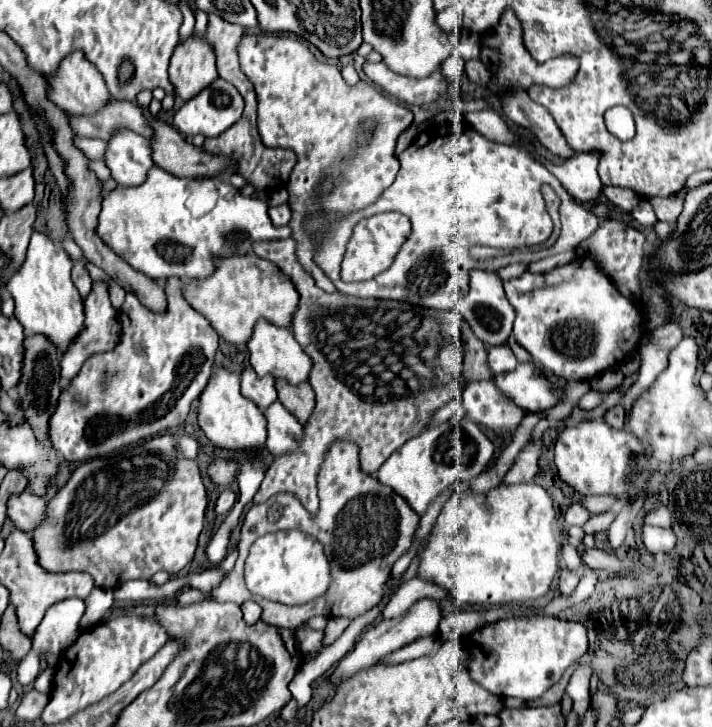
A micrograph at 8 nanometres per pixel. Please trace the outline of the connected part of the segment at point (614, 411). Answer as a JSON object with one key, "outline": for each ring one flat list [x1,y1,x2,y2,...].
{"outline":[[618,404,614,408,608,408,604,414,604,420,612,426,612,428,624,428,624,408]]}

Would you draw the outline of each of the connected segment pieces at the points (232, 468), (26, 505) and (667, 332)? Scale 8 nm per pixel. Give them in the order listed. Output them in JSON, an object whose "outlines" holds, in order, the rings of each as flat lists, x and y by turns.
{"outlines":[[[214,460,208,468,208,476,214,480,214,484,220,484,224,488,228,488,232,484,232,478,236,474,236,462,230,460]],[[28,492,12,496,8,502,8,518,18,530,32,532,46,518,46,500]],[[668,322,656,330,650,332,652,334,652,342,644,344,640,348,642,354,642,366,638,372,638,380,634,382,634,386,628,390,624,402,626,402,626,410,632,408,634,400,656,380,656,376,668,366,668,354,670,350,682,340,682,330,678,326,678,322]]]}

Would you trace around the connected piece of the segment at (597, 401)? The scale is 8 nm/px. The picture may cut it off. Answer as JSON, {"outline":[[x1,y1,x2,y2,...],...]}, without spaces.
{"outline":[[590,390,587,394,585,394,581,398,581,402,578,403,582,409,590,410,593,409,601,404,603,395,599,392]]}

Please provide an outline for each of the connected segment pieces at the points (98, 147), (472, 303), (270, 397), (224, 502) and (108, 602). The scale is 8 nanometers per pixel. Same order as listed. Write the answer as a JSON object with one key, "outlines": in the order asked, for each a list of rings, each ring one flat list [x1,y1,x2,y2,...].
{"outlines":[[[76,138,76,146,92,160,104,160,104,148,106,142,104,140,96,140,96,138]],[[472,270,470,274,470,290,468,294,456,304,454,308,458,314,462,314,466,318,466,322,470,324,470,328,474,330,474,334,488,346,498,346,498,344,506,344,508,336,512,334,512,322,514,322,514,310,504,294,502,288,502,280,498,276,498,272,490,272,490,270]],[[246,368,242,372,242,394,246,398,252,398,252,402,258,404,260,410,266,410,272,402,278,400,274,382,276,382,276,378,272,378,272,376,258,378,252,368]],[[231,488,222,491,216,502,216,514,226,514,234,506,237,498,237,494]],[[94,588,94,590,84,598,84,604,86,604,86,612,84,612,84,618,80,620,80,632,88,626,96,624,96,622,114,606,112,590]]]}

